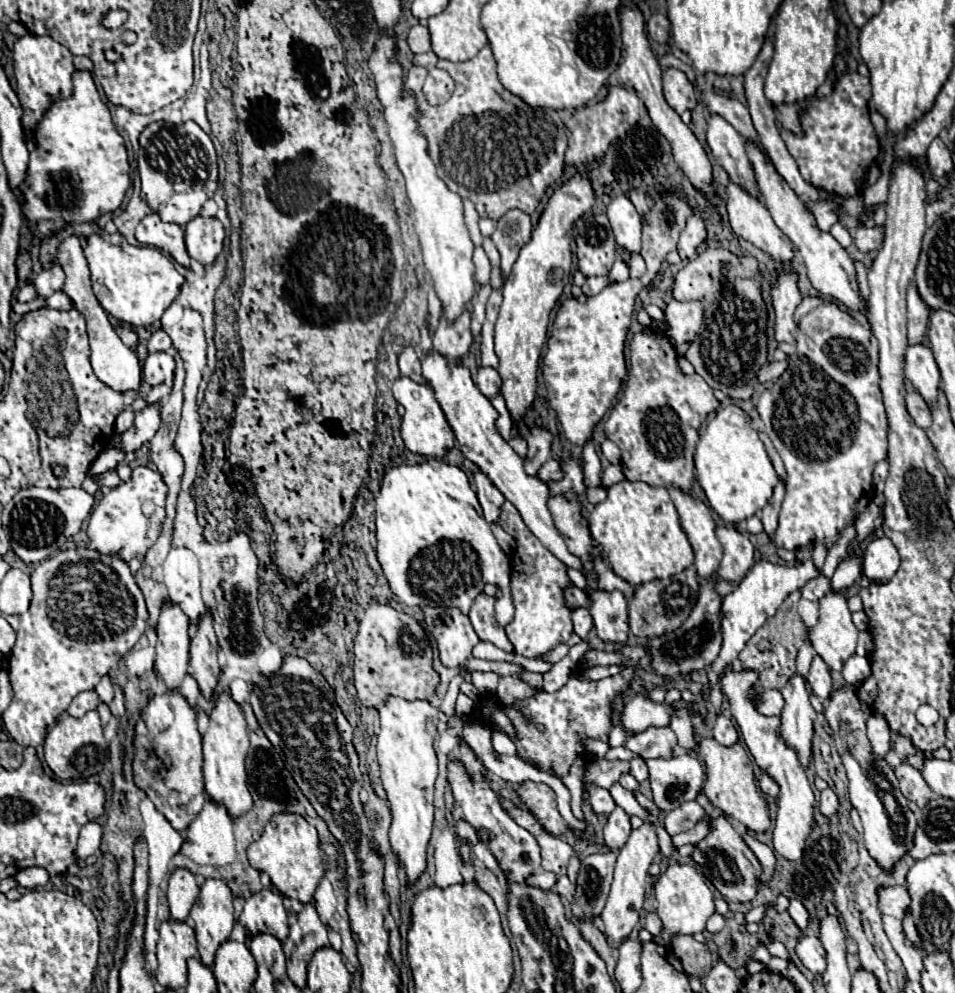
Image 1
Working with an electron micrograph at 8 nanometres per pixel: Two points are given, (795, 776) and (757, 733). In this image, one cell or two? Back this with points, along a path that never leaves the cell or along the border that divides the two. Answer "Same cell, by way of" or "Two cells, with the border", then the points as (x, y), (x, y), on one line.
Same cell, by way of (768, 745)

